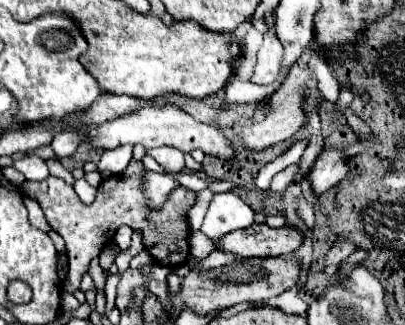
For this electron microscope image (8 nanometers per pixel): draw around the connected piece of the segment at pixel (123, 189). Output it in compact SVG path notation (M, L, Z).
M131 162L129 168L123 174L111 176L107 180L101 182L99 190L97 190L97 198L91 206L85 206L79 196L75 194L73 186L69 186L67 182L63 182L61 178L49 176L41 182L23 182L21 190L39 202L39 206L45 212L47 222L51 224L51 228L55 232L59 232L65 240L67 246L67 258L69 258L69 270L67 270L67 280L63 282L63 290L69 294L75 294L75 290L79 290L81 278L83 274L87 274L89 270L89 262L93 258L99 256L99 252L109 246L113 242L113 236L117 232L119 226L127 224L133 230L141 230L143 232L143 242L145 248L151 252L151 256L155 258L155 262L165 264L165 266L179 266L187 260L189 254L189 224L187 224L187 210L185 210L185 202L189 206L193 206L195 202L195 194L187 188L177 188L169 194L169 200L157 208L157 210L149 210L145 206L145 198L141 192L141 176L143 176L145 168L141 162Z

